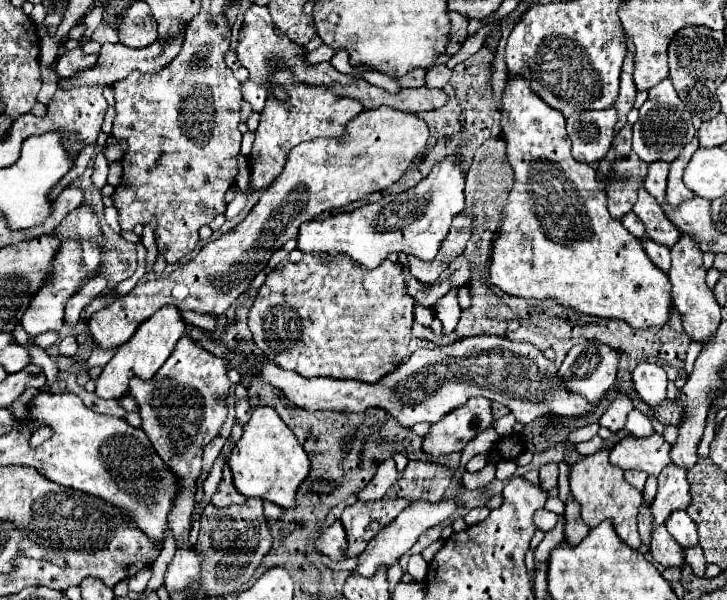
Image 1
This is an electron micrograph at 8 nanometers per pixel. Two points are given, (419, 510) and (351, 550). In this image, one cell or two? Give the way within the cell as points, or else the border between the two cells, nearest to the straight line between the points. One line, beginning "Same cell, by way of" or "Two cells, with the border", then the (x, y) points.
Two cells, with the border (359, 556), (360, 553), (364, 552), (368, 543), (380, 532), (380, 529), (396, 519), (410, 503)

